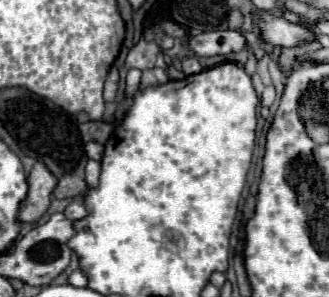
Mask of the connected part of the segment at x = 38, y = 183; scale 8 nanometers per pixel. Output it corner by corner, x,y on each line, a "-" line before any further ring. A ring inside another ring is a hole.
34,163
28,175
28,195
22,201
20,213
18,213
20,223
38,221
48,211
50,197
52,197
56,183
58,179
54,179
54,175
50,175
50,171
42,167
42,163

